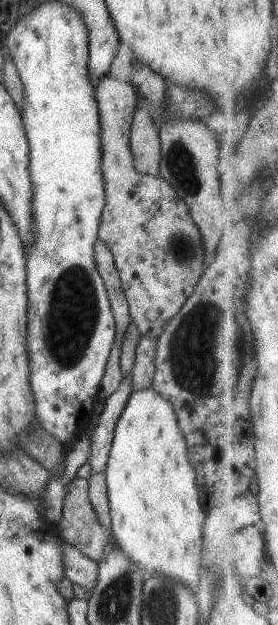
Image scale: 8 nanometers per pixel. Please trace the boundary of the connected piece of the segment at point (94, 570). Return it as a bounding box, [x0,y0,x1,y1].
[57,536,98,593]

